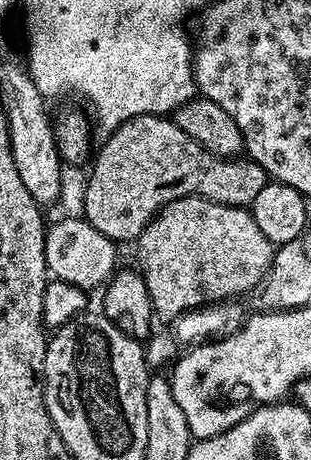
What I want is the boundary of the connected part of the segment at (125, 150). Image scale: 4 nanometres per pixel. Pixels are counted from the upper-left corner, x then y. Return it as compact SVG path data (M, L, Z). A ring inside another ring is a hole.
M143 114L132 118L101 143L102 149L97 149L92 160L94 169L82 196L80 212L100 234L115 242L137 241L151 218L174 200L203 196L217 204L246 208L268 183L266 171L253 160L214 156L166 116Z

